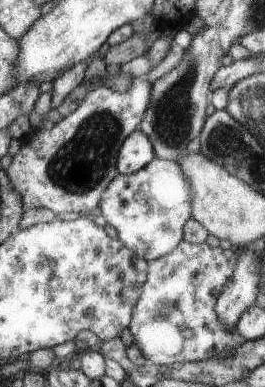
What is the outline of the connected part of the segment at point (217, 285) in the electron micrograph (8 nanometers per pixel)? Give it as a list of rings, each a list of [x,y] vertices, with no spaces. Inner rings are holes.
[[[179,242],[164,256],[146,264],[146,280],[141,286],[139,298],[133,306],[128,330],[133,336],[133,345],[146,361],[157,366],[171,366],[181,362],[203,362],[209,358],[229,358],[231,352],[243,342],[235,328],[225,328],[215,314],[217,296],[229,281],[235,269],[236,250],[221,250],[205,243]]]

